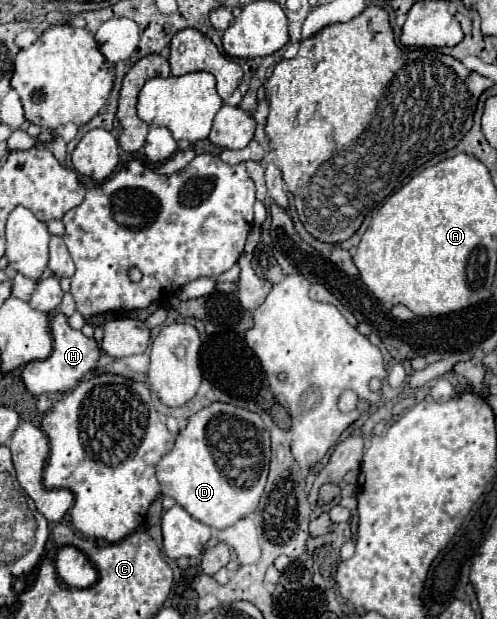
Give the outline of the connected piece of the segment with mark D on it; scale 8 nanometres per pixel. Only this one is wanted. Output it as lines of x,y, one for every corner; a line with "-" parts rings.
213,403
187,421
175,447
157,463
157,479
163,495
173,497
197,521
221,531
257,509
269,471
269,455
269,433
257,413

